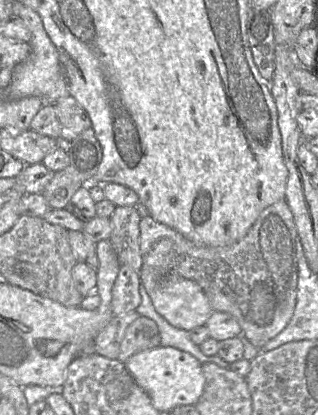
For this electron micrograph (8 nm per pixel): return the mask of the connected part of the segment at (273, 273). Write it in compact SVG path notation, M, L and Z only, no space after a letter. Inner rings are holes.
M286 199L267 206L259 214L246 235L227 246L200 246L151 216L141 218L139 229L142 266L151 267L163 276L179 275L197 282L204 290L213 311L222 311L233 315L242 328L242 335L256 348L261 349L290 322L297 298L297 228Z

